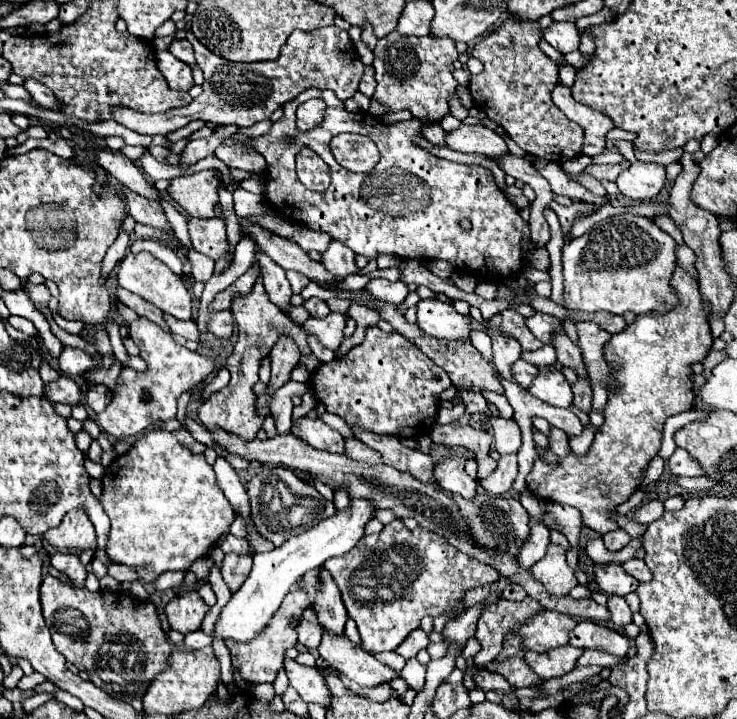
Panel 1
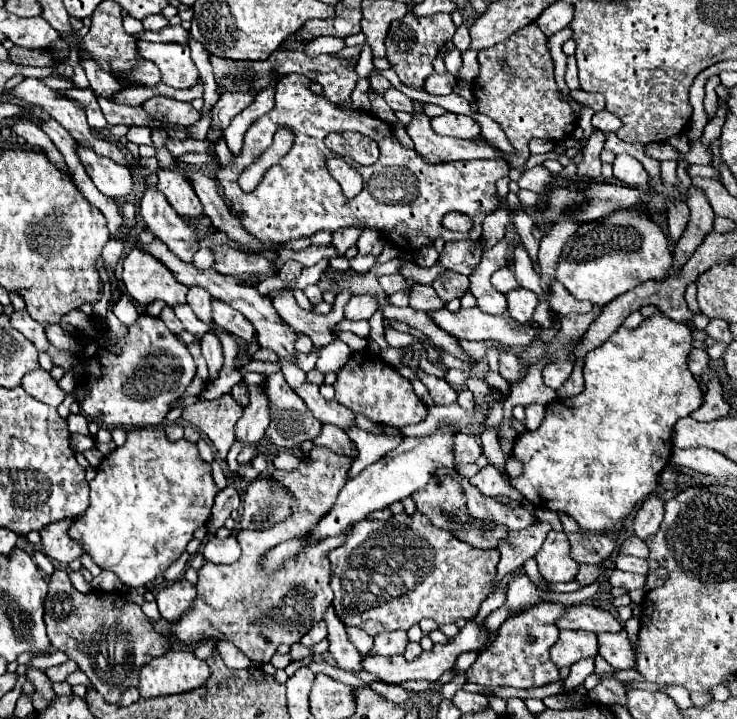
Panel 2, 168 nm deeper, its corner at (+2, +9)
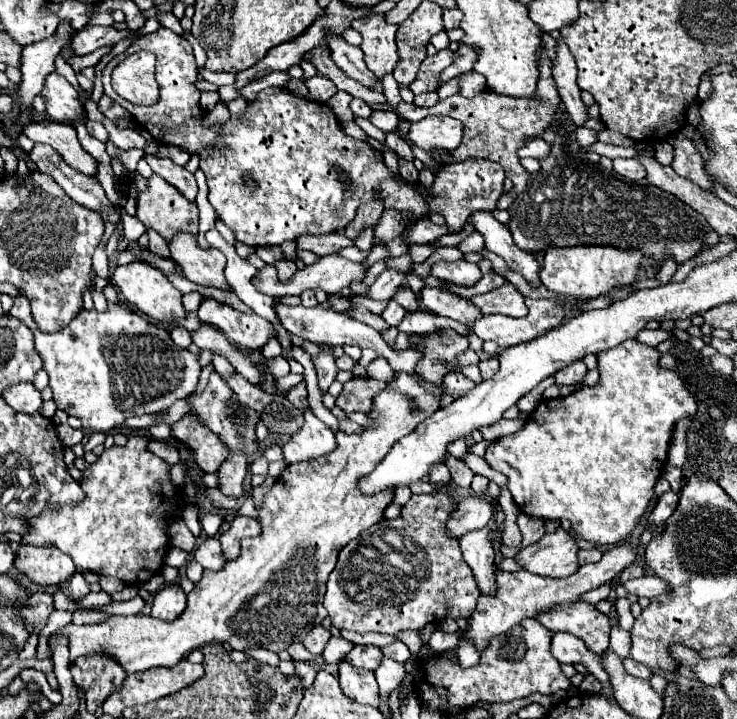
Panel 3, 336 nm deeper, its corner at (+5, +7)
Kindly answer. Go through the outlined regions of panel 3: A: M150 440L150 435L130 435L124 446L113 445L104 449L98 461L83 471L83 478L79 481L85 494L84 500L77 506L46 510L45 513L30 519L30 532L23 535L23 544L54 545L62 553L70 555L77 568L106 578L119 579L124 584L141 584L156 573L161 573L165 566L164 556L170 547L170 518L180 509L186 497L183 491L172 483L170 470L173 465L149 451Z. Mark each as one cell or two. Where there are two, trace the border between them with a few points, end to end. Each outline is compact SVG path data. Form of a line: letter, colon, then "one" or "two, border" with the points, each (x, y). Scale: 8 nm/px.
A: one

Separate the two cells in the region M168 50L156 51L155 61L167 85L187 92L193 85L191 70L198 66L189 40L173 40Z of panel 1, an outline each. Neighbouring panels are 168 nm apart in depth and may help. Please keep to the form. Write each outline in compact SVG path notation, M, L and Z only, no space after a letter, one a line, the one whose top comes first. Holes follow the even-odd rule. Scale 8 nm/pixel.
M173 40L171 45L168 47L171 51L171 54L178 58L180 62L184 62L190 68L195 68L198 66L195 60L193 45L189 42L189 40Z
M170 50L156 51L155 61L161 74L167 80L167 85L173 90L187 92L194 85L192 68L175 58Z

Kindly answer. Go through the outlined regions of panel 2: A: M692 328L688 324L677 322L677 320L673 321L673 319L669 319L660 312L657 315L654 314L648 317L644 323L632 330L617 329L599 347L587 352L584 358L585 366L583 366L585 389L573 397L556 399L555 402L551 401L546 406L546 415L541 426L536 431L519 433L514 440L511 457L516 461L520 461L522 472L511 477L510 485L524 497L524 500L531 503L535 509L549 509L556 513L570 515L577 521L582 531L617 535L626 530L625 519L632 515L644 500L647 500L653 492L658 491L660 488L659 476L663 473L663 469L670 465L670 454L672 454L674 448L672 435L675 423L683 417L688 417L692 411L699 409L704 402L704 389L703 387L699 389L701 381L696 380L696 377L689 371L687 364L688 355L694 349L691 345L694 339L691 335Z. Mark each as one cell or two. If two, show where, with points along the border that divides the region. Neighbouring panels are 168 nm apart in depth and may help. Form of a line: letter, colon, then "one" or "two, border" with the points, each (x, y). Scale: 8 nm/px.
A: one

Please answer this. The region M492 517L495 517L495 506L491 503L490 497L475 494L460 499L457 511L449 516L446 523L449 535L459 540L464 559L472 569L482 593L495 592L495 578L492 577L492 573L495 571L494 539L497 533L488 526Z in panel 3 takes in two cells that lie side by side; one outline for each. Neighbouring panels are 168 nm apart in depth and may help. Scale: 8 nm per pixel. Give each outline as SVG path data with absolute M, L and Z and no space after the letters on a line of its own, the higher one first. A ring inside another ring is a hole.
M470 495L460 499L458 509L449 516L446 528L451 537L459 540L468 531L487 527L492 517L495 517L495 506L490 497Z
M487 526L468 531L459 539L460 549L462 550L464 559L472 569L474 578L476 578L478 587L482 593L495 592L495 578L492 577L492 573L495 571L495 537L497 537L496 531L492 527Z

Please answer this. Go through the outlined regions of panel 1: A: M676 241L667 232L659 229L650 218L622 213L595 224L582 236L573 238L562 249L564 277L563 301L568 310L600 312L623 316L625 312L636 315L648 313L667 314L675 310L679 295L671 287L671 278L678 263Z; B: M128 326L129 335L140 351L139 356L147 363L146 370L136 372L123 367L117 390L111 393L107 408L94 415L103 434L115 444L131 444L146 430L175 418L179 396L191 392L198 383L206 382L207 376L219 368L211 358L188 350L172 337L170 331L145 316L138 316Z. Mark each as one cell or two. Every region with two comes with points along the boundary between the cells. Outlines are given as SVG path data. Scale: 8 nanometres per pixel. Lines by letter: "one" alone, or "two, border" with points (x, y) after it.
A: one
B: one

